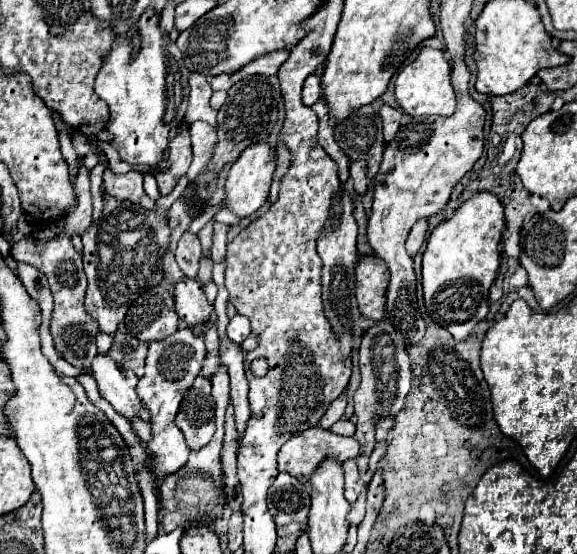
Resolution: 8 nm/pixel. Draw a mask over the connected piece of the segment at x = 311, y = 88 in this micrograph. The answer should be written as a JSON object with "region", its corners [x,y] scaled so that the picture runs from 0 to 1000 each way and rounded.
{"region":[[[537,134],[537,137],[530,141],[530,148],[527,148],[523,184],[527,184],[530,191],[541,191],[541,188],[555,177],[555,166],[558,166],[558,159],[555,159],[555,141],[551,141],[548,134]]]}

